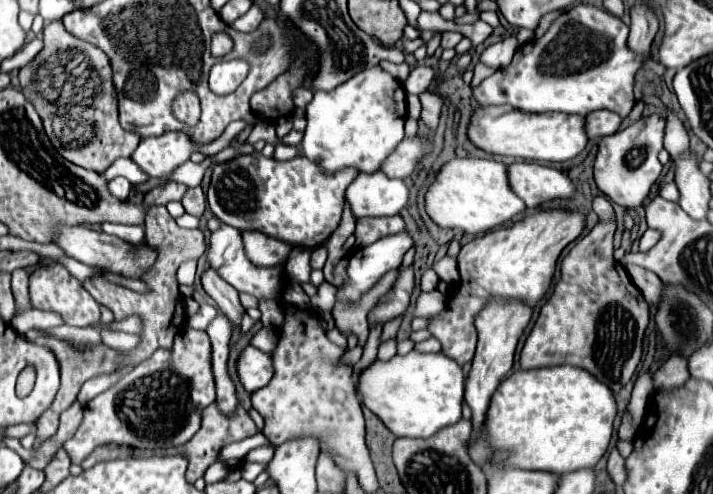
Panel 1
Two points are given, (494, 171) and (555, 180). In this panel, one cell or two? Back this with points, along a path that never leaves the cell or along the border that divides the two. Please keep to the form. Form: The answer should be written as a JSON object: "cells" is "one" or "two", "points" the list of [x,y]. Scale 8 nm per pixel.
{"cells":"two","points":[[507,165],[511,187],[515,190],[515,193],[517,193],[517,195],[521,197],[523,201],[525,201],[527,207],[529,208],[529,211]]}

